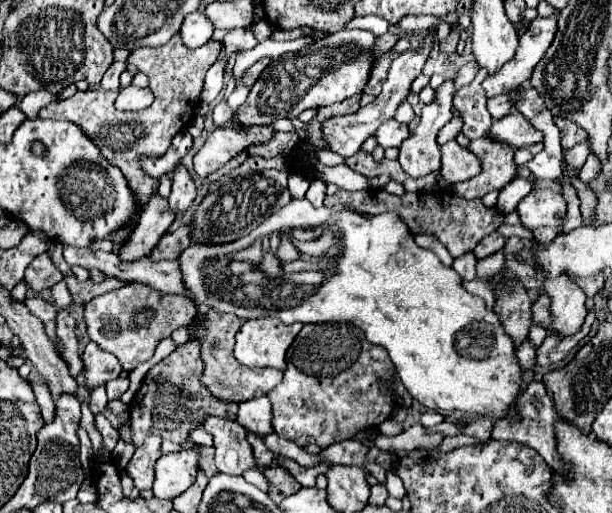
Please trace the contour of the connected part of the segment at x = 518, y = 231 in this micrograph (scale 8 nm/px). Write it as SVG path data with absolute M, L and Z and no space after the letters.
M503 224L497 229L497 232L506 238L511 236L527 237L529 235L529 231L523 225Z

